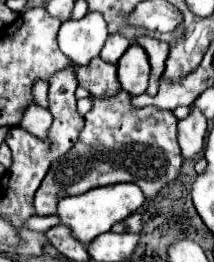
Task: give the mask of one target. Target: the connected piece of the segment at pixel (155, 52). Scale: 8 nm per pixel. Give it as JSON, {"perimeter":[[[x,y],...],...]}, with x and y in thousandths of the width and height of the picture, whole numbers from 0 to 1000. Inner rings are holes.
{"perimeter":[[[687,137],[659,145],[650,168],[678,183],[696,229],[706,237],[734,237],[734,267],[715,260],[715,275],[706,275],[706,328],[696,328],[696,336],[724,336],[734,344],[734,313],[743,313],[762,267],[771,267],[771,229],[780,229],[780,206],[790,206],[790,168],[743,160],[724,145],[687,145]]]}

